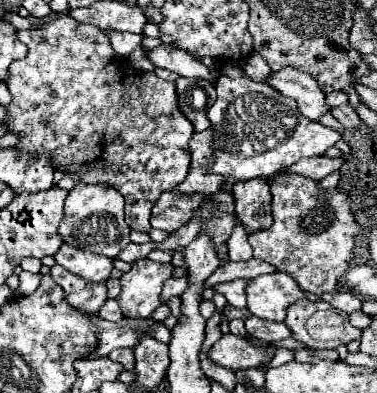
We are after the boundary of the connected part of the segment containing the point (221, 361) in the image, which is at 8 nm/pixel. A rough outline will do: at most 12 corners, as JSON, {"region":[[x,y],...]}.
{"region":[[225,333],[209,349],[221,367],[249,369],[271,363],[265,353],[245,339]]}

